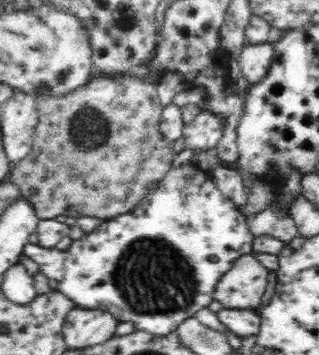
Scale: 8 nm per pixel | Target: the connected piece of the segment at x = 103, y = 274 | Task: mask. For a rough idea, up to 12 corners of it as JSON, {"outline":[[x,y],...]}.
{"outline":[[171,168],[67,250],[27,243],[77,309],[163,337],[252,253],[209,173]]}

